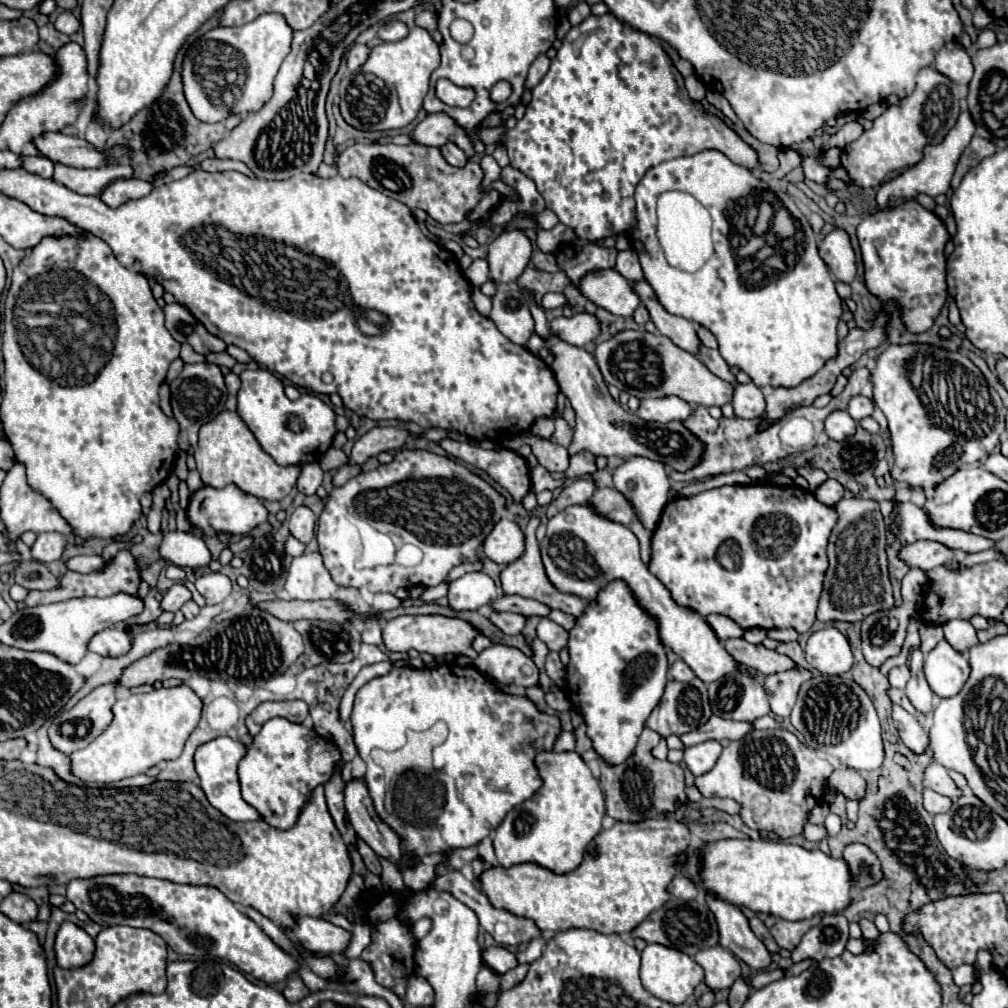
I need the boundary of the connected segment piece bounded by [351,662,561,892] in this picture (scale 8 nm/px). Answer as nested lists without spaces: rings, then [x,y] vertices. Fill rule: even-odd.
[[[443,664],[439,668],[393,668],[389,674],[373,678],[367,682],[355,696],[355,706],[351,714],[353,722],[353,736],[355,746],[359,750],[359,756],[367,764],[367,788],[373,796],[375,810],[381,816],[385,824],[389,824],[401,838],[403,848],[407,852],[415,852],[419,856],[419,864],[415,868],[401,868],[405,886],[413,892],[425,890],[429,882],[433,880],[435,866],[443,862],[443,854],[449,848],[463,848],[463,846],[475,846],[483,838],[491,834],[499,826],[499,822],[505,818],[505,814],[521,804],[523,800],[531,798],[539,786],[543,786],[543,780],[539,778],[539,770],[535,770],[535,754],[543,750],[553,750],[553,744],[557,736],[561,734],[561,722],[557,716],[539,710],[527,696],[505,692],[503,686],[491,682],[489,678],[483,678],[479,670],[473,666],[459,666],[459,664]],[[437,720],[443,720],[449,728],[449,736],[441,746],[435,746],[431,750],[431,762],[433,768],[439,772],[435,774],[435,784],[425,784],[425,790],[439,790],[443,792],[431,792],[431,798],[427,798],[427,792],[415,792],[403,788],[401,780],[387,780],[381,766],[377,766],[371,758],[373,748],[381,750],[397,750],[405,745],[405,734],[411,730],[427,730]]]

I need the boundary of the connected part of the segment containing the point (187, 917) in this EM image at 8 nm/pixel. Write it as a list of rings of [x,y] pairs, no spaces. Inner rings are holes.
[[[111,874],[89,880],[71,880],[67,884],[67,900],[103,928],[125,924],[153,930],[179,954],[225,958],[241,972],[247,972],[265,984],[283,982],[301,970],[295,956],[279,948],[217,888],[185,886],[135,874]]]

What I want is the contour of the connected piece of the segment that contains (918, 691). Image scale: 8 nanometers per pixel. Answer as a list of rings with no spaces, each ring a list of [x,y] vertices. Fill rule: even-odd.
[[[915,646],[911,652],[911,680],[907,682],[905,694],[911,704],[923,714],[929,714],[933,710],[933,690],[923,676],[923,652],[919,646]]]

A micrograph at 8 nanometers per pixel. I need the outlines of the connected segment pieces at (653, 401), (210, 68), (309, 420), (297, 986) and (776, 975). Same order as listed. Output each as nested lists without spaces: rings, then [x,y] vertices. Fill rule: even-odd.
[[[647,398],[641,402],[637,414],[643,420],[655,420],[655,422],[685,422],[691,416],[691,404],[683,402],[681,398]]]
[[[263,14],[245,26],[213,28],[203,38],[193,42],[183,60],[181,82],[195,118],[213,124],[231,114],[261,110],[273,94],[273,80],[279,66],[291,50],[291,34],[293,30],[281,14]],[[213,94],[231,94],[233,102],[225,106],[225,102],[221,98],[217,100]]]
[[[245,370],[241,374],[241,390],[237,394],[237,414],[249,426],[257,442],[279,466],[309,464],[319,462],[329,450],[335,430],[335,412],[315,394],[301,394],[299,400],[289,400],[283,392],[281,380],[265,370]]]
[[[289,978],[287,980],[287,988],[283,990],[283,996],[289,1002],[299,1002],[301,998],[305,998],[309,994],[309,988],[305,986],[301,978]]]
[[[775,968],[775,970],[769,970],[769,972],[759,972],[759,974],[753,974],[751,978],[751,986],[753,988],[763,988],[775,980],[781,980],[785,976],[785,970],[783,968]]]

